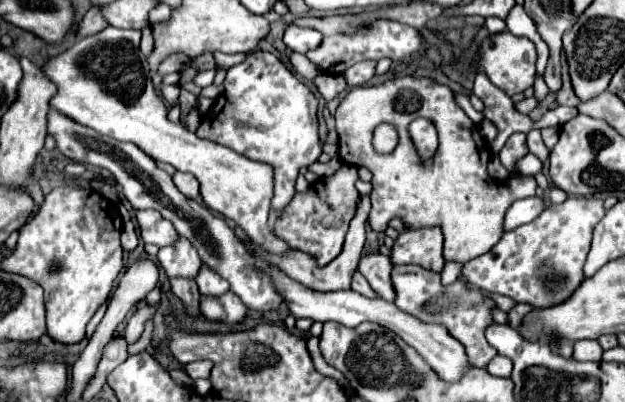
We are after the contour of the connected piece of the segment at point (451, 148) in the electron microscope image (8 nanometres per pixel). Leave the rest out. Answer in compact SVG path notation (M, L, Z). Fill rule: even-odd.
M398 76L392 80L382 82L380 86L362 86L350 90L340 106L336 108L336 132L340 136L340 150L338 156L346 164L354 166L366 166L372 172L372 210L370 210L370 226L376 232L384 232L390 218L400 218L406 226L406 230L418 230L418 228L442 228L444 234L444 258L446 260L458 260L468 262L480 254L486 254L492 246L496 246L504 234L504 216L506 210L512 206L512 202L520 198L534 196L536 182L530 176L512 176L512 182L504 182L504 186L498 186L488 172L486 164L490 160L490 148L488 142L478 136L478 130L474 122L466 116L466 112L454 102L454 94L448 86L440 86L436 82L428 80L416 80L412 76ZM414 118L426 118L430 120L438 130L438 150L432 158L432 168L424 168L424 160L416 154L414 142L408 134L408 126ZM380 124L392 124L398 130L398 146L390 154L378 154L372 146L374 128Z

